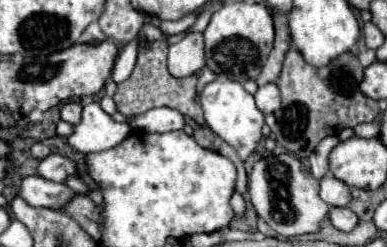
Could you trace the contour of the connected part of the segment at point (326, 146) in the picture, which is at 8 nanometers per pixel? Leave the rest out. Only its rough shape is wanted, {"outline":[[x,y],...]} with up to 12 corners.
{"outline":[[336,135],[324,137],[314,149],[310,173],[322,179],[328,171],[328,155],[338,145]]}

